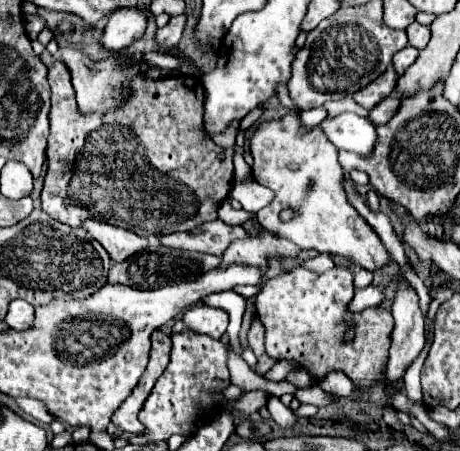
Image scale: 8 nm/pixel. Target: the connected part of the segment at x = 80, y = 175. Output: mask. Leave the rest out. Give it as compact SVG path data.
M48 50L40 54L48 66L48 82L52 88L50 136L48 136L48 174L42 188L42 210L54 220L80 226L86 218L122 226L140 236L156 232L174 234L190 232L214 218L218 206L228 198L234 180L234 150L224 150L210 140L202 140L198 124L202 122L202 84L192 76L172 76L162 80L132 80L132 94L126 106L110 114L80 114L70 84L70 70Z

